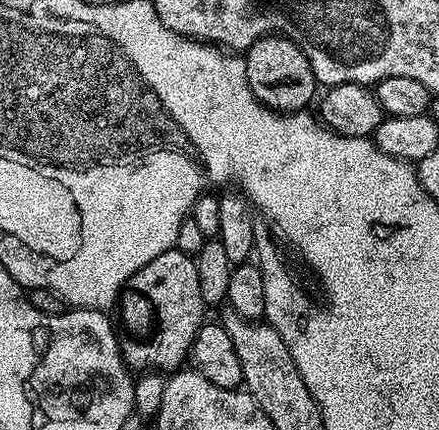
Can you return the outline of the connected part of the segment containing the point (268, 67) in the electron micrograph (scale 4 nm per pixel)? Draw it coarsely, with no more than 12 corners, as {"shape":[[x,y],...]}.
{"shape":[[279,34],[244,52],[248,85],[265,107],[315,102],[308,57]]}

